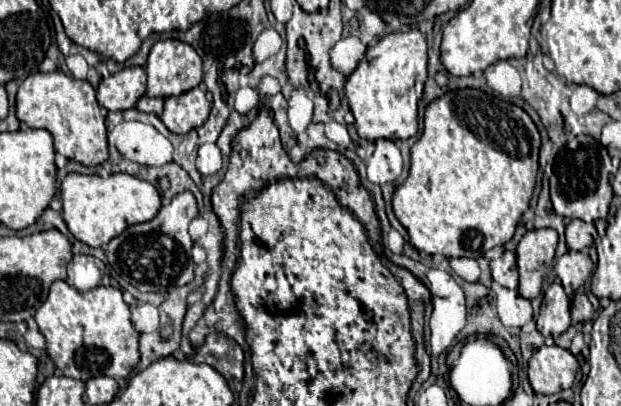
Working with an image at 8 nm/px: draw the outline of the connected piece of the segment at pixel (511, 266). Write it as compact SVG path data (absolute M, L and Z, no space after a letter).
M503 252L499 260L491 260L493 280L509 290L517 290L517 262L513 252Z

